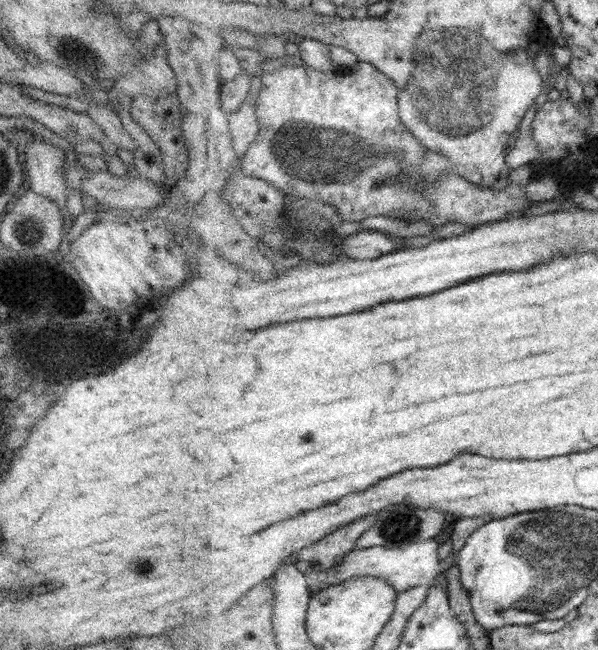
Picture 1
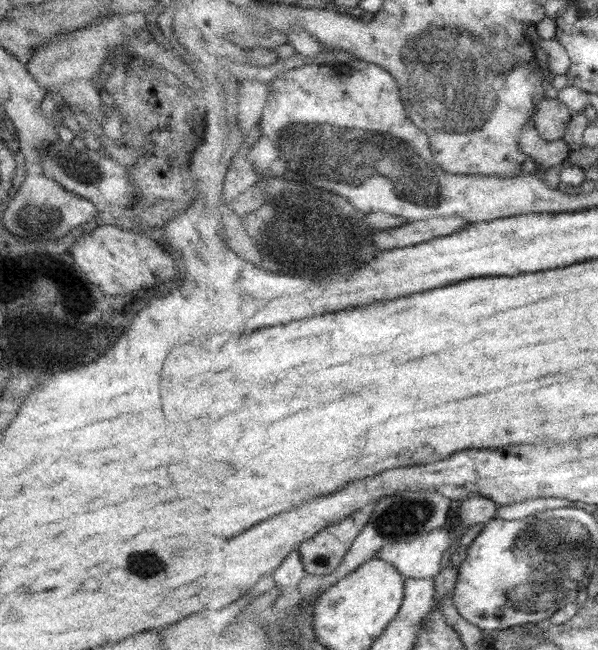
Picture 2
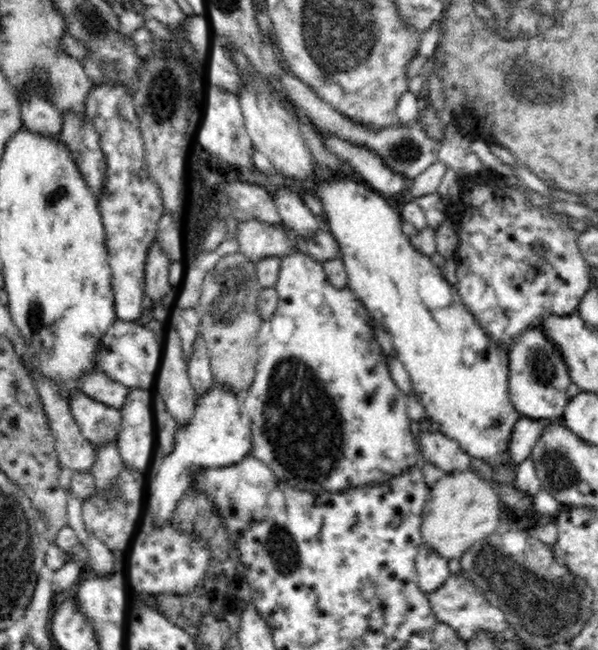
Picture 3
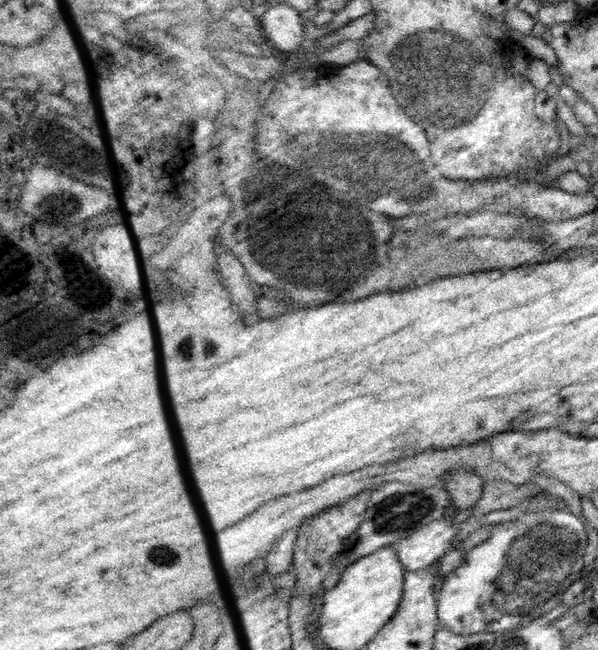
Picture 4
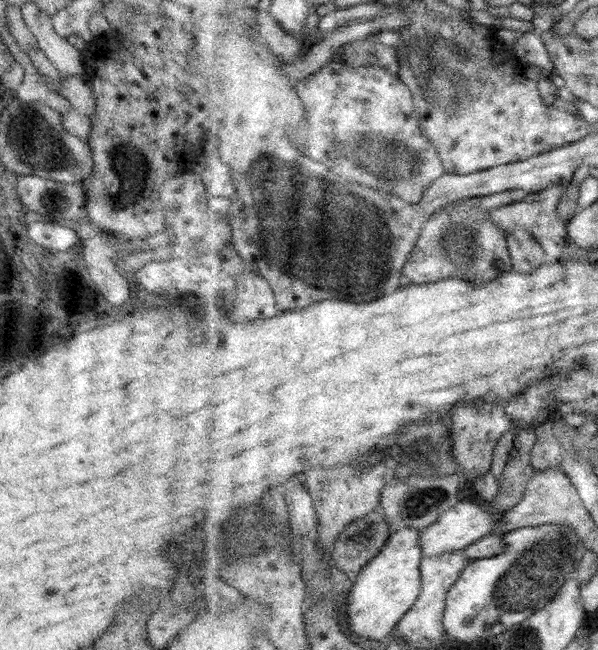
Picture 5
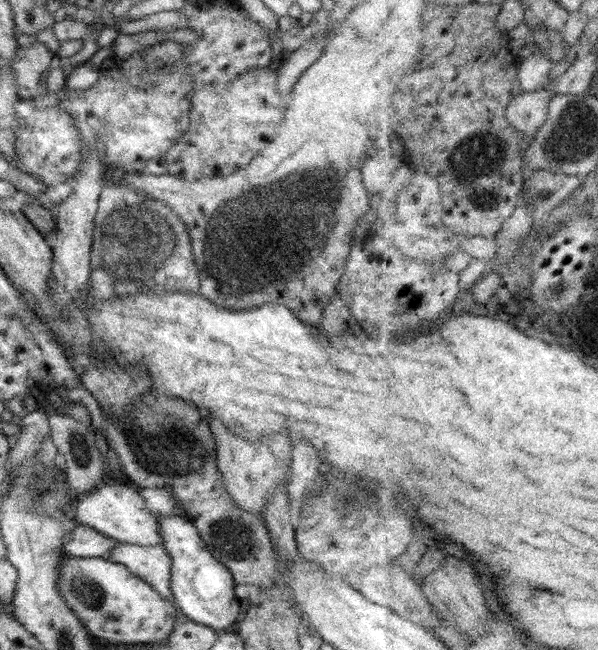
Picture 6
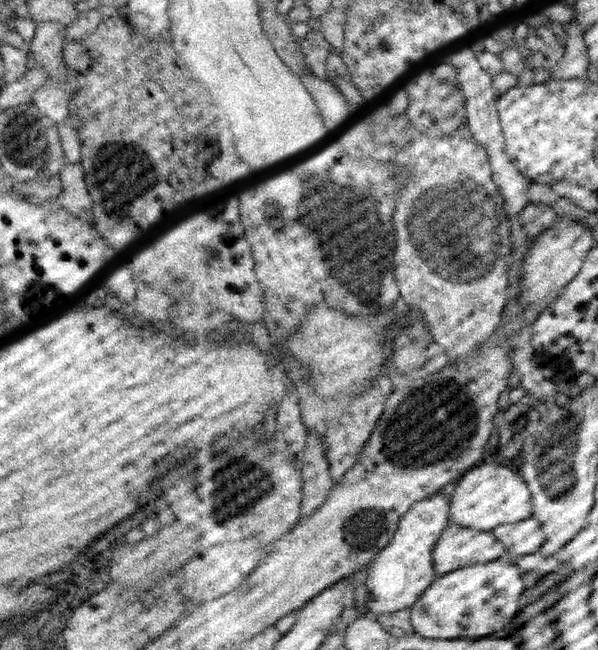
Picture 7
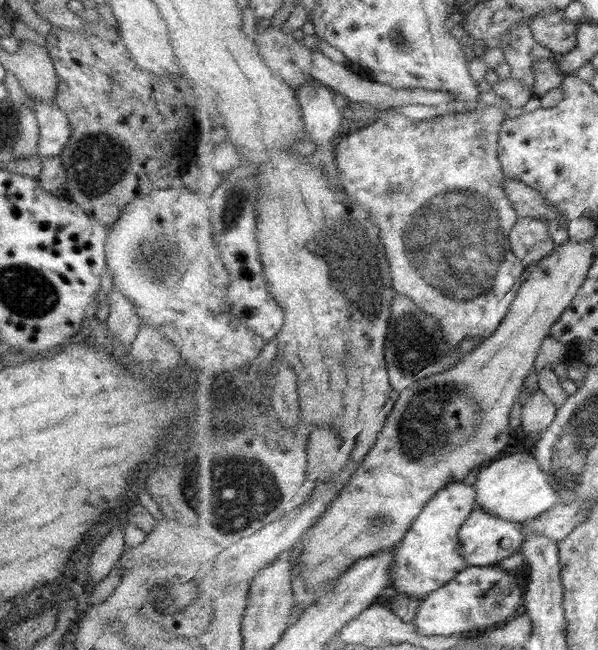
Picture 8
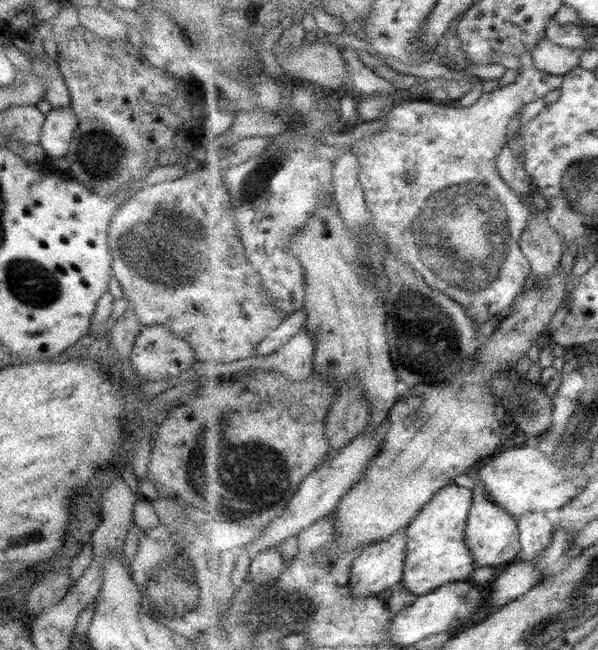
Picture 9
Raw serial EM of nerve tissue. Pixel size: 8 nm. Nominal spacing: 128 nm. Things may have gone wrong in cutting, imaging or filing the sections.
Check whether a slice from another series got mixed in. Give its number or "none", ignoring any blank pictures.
3

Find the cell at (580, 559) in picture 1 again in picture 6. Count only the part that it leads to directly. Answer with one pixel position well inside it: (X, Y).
(113, 606)

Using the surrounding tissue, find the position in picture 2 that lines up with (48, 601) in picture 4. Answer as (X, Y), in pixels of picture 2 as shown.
(31, 607)

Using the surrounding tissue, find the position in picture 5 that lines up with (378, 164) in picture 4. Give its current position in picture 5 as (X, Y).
(386, 161)

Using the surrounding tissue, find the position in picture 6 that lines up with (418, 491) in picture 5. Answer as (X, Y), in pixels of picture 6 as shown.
(179, 491)

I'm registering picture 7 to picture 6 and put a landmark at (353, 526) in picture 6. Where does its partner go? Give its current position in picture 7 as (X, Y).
(239, 518)

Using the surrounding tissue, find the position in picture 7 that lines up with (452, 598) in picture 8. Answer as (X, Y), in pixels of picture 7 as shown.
(442, 600)

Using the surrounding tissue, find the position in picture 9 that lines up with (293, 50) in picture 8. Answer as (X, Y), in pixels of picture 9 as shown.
(300, 44)

